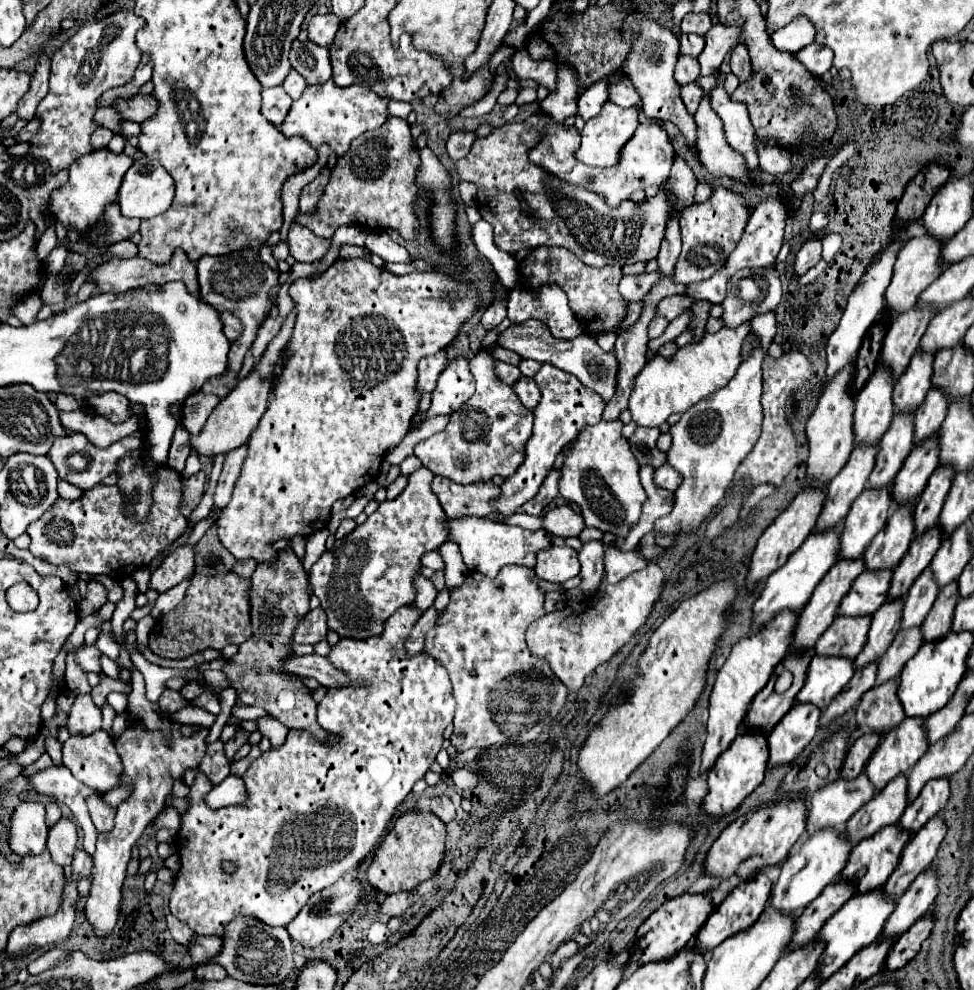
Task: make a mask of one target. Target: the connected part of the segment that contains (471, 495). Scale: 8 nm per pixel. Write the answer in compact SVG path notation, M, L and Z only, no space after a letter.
M434 477L432 491L450 519L460 519L468 515L490 519L496 515L496 509L490 505L490 501L498 499L502 493L500 487L494 485L494 481L456 485L444 477Z

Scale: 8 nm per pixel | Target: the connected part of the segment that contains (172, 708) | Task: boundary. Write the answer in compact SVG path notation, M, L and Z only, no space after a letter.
M166 689L159 699L159 707L163 713L172 714L191 705L191 701L184 699L179 691Z

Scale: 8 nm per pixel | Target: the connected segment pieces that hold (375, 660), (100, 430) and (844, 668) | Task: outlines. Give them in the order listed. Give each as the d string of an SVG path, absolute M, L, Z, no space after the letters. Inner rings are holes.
M414 605L412 607L404 607L400 611L396 611L388 623L384 625L384 635L380 639L372 637L372 639L364 639L364 641L356 641L356 639L340 639L340 643L336 647L332 647L332 653L328 655L328 659L344 669L350 677L350 687L342 687L342 689L328 689L328 695L318 703L318 723L324 731L328 733L334 733L338 735L340 743L316 743L316 737L302 731L302 729L290 729L288 737L286 737L286 743L280 747L280 749L270 749L266 753L262 753L256 761L252 761L252 765L248 767L248 771L244 773L244 783L246 783L246 791L248 791L248 799L244 805L230 805L230 807L224 807L224 809L216 809L212 811L210 807L206 807L204 803L204 795L212 789L212 785L206 783L204 775L198 773L194 785L190 787L190 809L182 815L182 825L180 825L180 831L178 831L178 839L176 839L176 845L178 845L178 851L180 851L180 861L182 861L182 867L180 871L176 873L176 881L174 881L174 889L172 889L172 895L170 895L170 913L174 917L178 917L180 921L188 923L188 927L192 927L198 935L216 935L216 937L224 937L224 927L236 917L236 915L244 915L244 917L254 917L266 925L286 925L290 923L298 913L300 909L306 905L306 901L330 887L332 883L336 883L336 879L340 879L342 875L346 875L350 869L354 869L360 861L364 861L366 855L370 855L374 851L374 847L378 845L378 839L384 835L386 827L388 827L388 821L394 813L394 809L398 807L398 803L402 803L406 799L406 795L412 791L414 783L420 781L424 777L424 773L428 771L430 763L434 763L440 747L442 747L442 733L444 729L452 723L452 717L454 717L454 699L452 699L452 687L450 687L450 679L448 679L448 673L444 671L444 667L440 667L440 663L436 663L434 659L428 659L428 655L420 653L420 655L414 655L410 657L406 651L404 651L404 639L408 637L408 631L414 627L414 623L418 621L420 617L420 609L416 609ZM222 861L234 861L238 865L238 871L232 873L232 875L226 875L220 867Z
M70 411L70 413L60 413L60 421L68 431L78 431L86 435L96 447L108 447L114 441L120 441L122 437L128 437L136 431L144 429L146 419L144 417L130 417L128 421L116 425L108 421L102 415L96 415L94 411Z
M814 655L808 667L806 683L796 695L798 703L812 703L820 709L828 707L830 701L844 689L854 675L854 659L850 657L826 657Z

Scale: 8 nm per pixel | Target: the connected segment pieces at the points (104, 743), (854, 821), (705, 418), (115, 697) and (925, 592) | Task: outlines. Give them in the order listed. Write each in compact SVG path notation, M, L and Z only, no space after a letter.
M96 731L88 737L70 737L64 743L64 765L76 779L100 793L120 783L122 761L106 731Z
M894 777L880 789L864 807L860 807L846 823L846 835L852 841L862 841L886 825L894 825L908 805L908 777Z
M764 313L752 319L752 333L760 337L760 345L752 355L740 363L736 375L726 387L704 397L692 405L682 419L670 427L672 449L668 451L668 463L684 475L682 485L676 489L676 503L672 513L660 517L654 523L656 535L680 535L696 533L700 525L714 513L718 503L724 499L726 487L732 483L734 471L740 461L752 451L762 431L762 361L770 341L776 335L774 313Z
M111 692L107 696L108 703L116 711L117 714L126 712L128 697L122 693Z
M930 567L924 569L906 595L904 611L902 611L902 629L924 623L928 611L932 609L932 605L936 601L938 591L940 589L938 589L938 583L936 583Z

